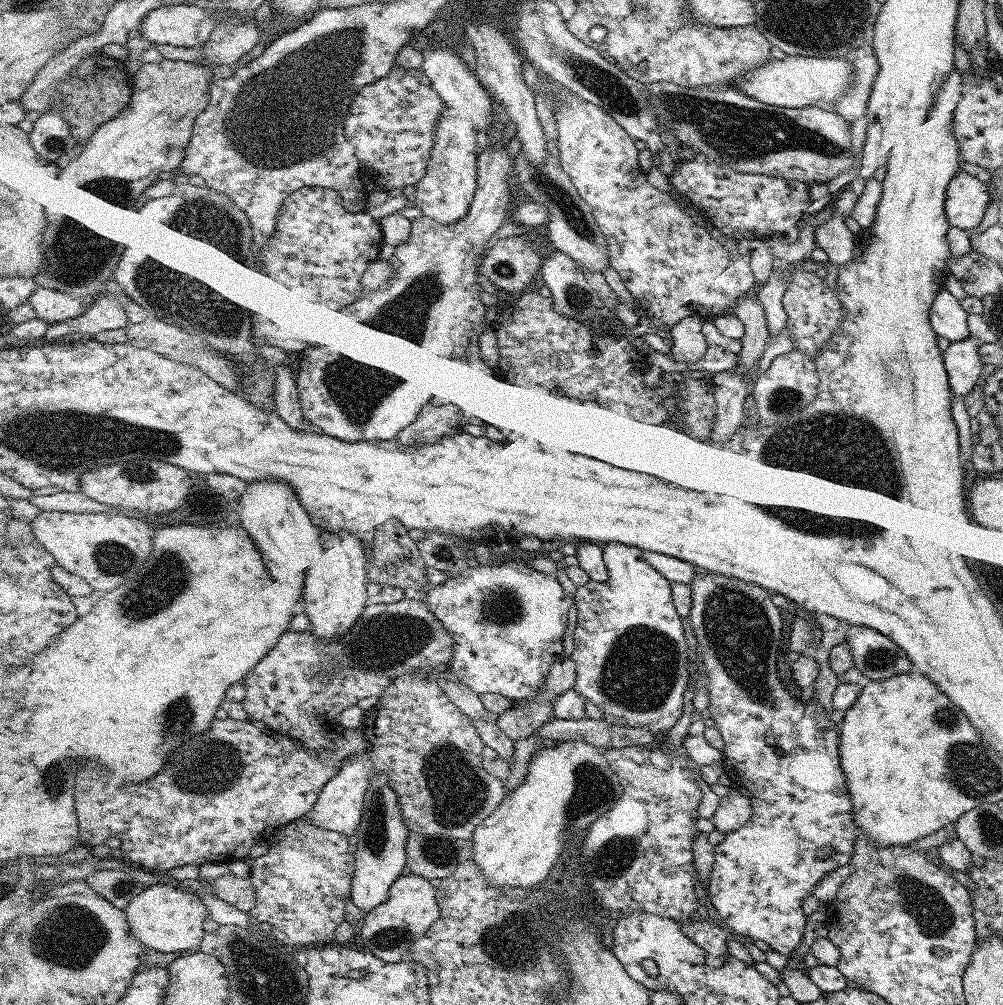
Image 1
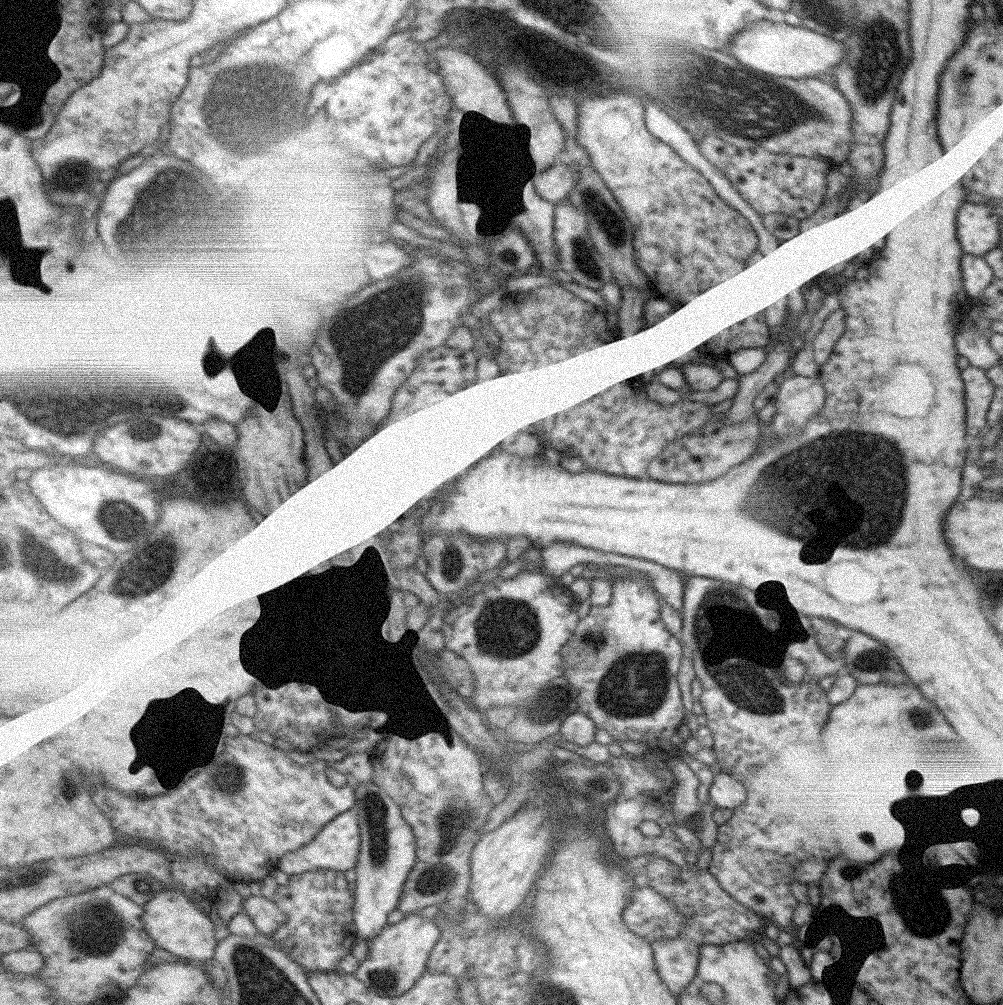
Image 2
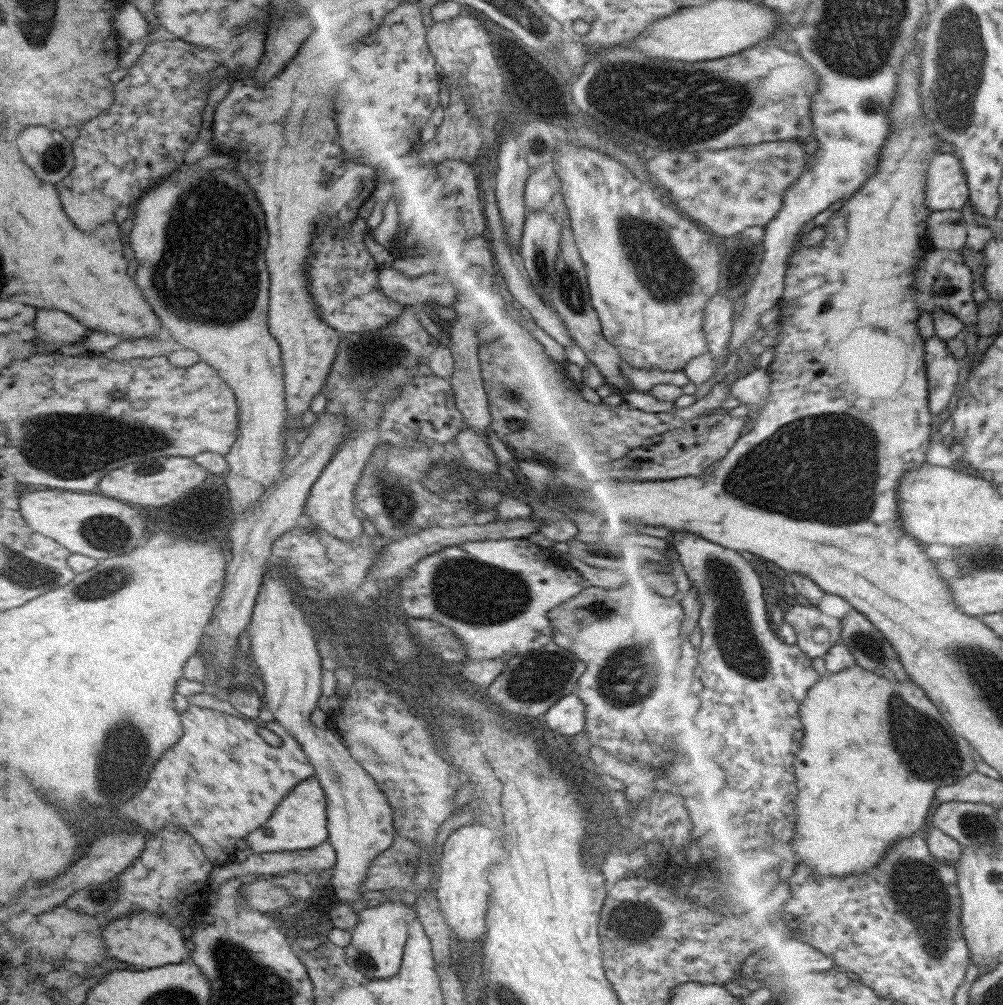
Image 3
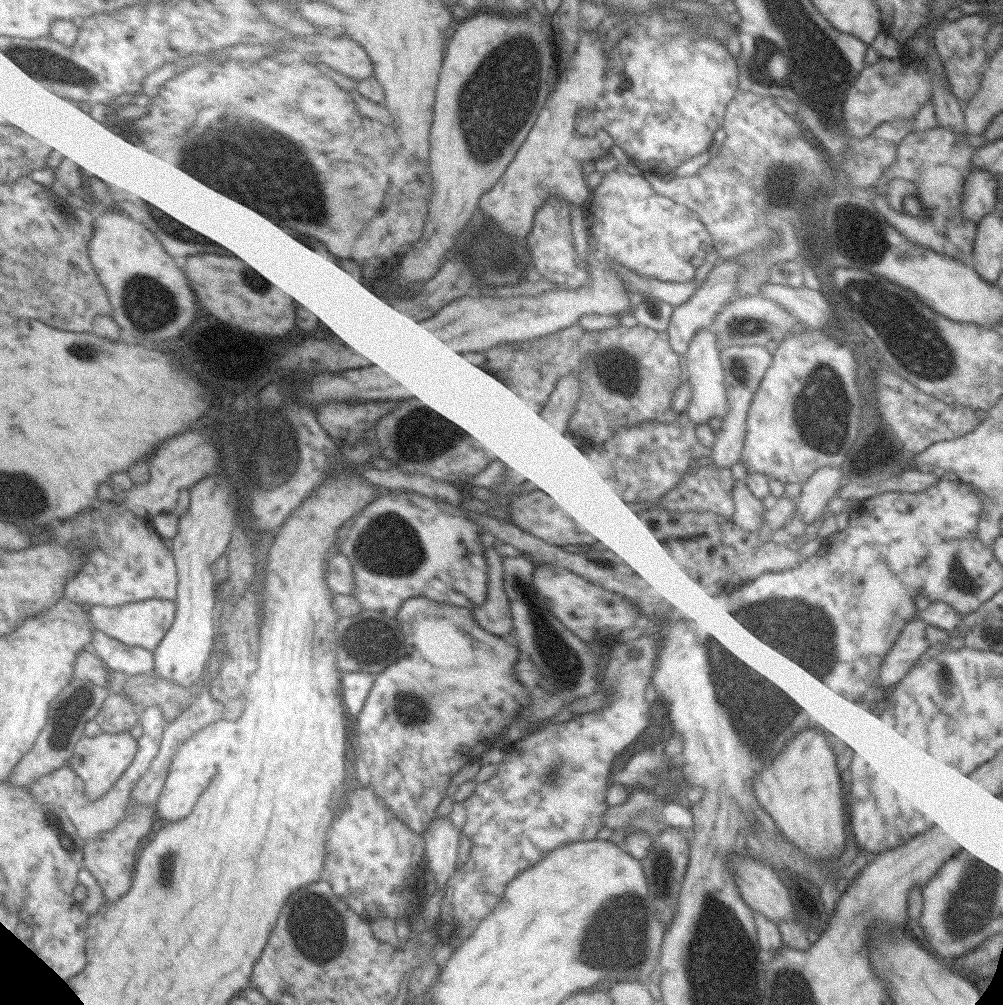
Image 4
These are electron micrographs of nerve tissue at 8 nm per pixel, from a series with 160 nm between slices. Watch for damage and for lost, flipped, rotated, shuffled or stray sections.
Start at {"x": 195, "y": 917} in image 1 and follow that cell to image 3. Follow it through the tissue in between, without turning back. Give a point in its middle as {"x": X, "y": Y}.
{"x": 142, "y": 939}

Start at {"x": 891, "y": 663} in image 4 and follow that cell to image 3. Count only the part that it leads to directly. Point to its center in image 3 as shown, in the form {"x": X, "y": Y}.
{"x": 945, "y": 371}

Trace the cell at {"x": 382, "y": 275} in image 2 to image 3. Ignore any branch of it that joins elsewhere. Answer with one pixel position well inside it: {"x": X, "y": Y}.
{"x": 437, "y": 287}

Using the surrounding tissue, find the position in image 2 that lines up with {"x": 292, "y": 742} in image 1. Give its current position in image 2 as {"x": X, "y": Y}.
{"x": 308, "y": 771}

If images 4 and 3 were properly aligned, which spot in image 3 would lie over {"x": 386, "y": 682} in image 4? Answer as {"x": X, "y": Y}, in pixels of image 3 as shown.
{"x": 582, "y": 691}

